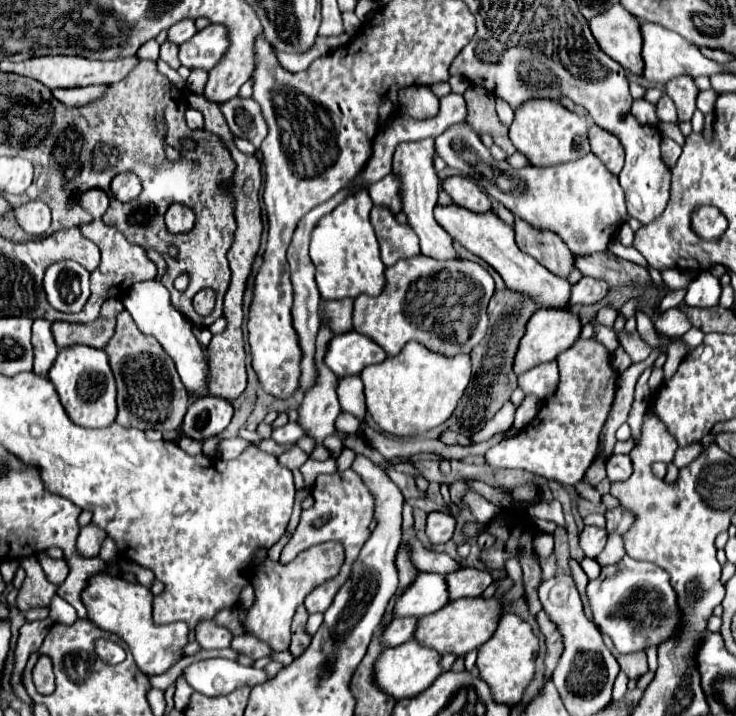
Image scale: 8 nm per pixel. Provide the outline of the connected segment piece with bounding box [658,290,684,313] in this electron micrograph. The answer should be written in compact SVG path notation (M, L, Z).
M674 290L674 292L668 292L664 298L662 298L662 304L658 307L658 312L662 313L672 306L678 306L684 298L684 290Z

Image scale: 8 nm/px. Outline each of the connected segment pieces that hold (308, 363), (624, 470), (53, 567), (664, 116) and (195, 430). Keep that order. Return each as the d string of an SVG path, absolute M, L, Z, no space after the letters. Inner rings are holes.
M336 194L334 198L330 198L330 202L324 202L320 206L316 206L314 210L310 210L302 222L298 222L296 230L294 230L294 238L290 242L290 250L286 252L286 258L290 262L290 276L292 276L292 284L294 284L294 306L292 306L292 324L294 330L298 334L298 344L302 350L302 378L300 378L300 390L310 390L310 386L314 386L314 382L318 380L318 372L316 372L316 360L314 360L314 350L316 350L316 336L318 336L318 326L320 326L320 314L318 314L318 304L322 300L322 296L318 294L318 286L314 280L314 264L310 262L308 256L308 244L310 244L310 232L314 228L314 224L328 212L332 212L340 202L344 202L350 194Z
M612 454L612 456L606 460L606 474L608 474L608 478L610 478L612 482L630 478L630 474L632 474L630 456L626 456L626 454Z
M46 552L36 554L36 558L38 558L42 570L46 572L48 580L50 580L52 584L62 584L62 582L66 580L70 568L68 568L68 562L66 562L64 558L61 560L55 560L50 558Z
M662 96L656 104L656 114L662 122L676 123L678 121L677 110L673 100L670 100L670 96Z
M206 396L188 406L182 432L194 440L206 440L220 434L232 420L232 404L226 398Z

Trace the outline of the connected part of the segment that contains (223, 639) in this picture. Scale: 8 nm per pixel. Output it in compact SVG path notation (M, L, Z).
M201 621L195 629L196 640L204 650L214 648L230 648L230 642L234 634L227 628L220 628L220 625L213 621Z

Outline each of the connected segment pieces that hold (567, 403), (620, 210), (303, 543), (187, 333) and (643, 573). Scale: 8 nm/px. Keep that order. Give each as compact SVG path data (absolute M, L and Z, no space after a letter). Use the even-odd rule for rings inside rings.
M576 340L568 350L564 350L556 358L560 366L560 384L554 396L550 396L544 406L540 408L540 414L532 420L532 424L524 430L520 430L514 438L502 440L500 444L492 446L484 458L486 464L492 468L522 468L534 474L540 474L548 480L556 480L560 484L578 484L592 464L598 448L598 436L600 430L608 418L610 406L614 402L614 392L616 392L616 370L612 368L610 362L610 352L596 340Z
M460 122L436 138L436 154L458 174L476 180L486 194L506 206L516 218L530 222L530 226L538 230L550 230L558 234L574 256L608 250L612 234L624 222L628 222L624 190L618 184L618 176L610 174L606 166L602 166L600 158L592 152L586 154L586 158L578 158L560 166L524 166L516 170L506 162L494 160L474 130L466 122Z
M346 470L346 472L334 472L334 474L322 474L316 478L314 482L314 488L312 488L312 496L314 496L314 506L310 510L304 510L302 516L300 516L300 524L294 532L294 536L290 538L290 542L284 546L282 550L282 564L288 564L290 560L296 558L298 552L310 548L310 546L316 546L316 544L322 544L322 542L340 542L344 546L344 552L346 552L346 560L342 564L342 570L338 574L338 578L332 578L330 582L324 582L322 586L318 586L316 590L312 590L308 596L306 596L306 610L310 614L314 612L326 612L326 608L332 604L336 592L340 590L340 586L350 578L350 568L354 564L354 560L358 558L358 552L360 548L364 546L364 542L368 540L370 536L370 522L372 522L372 508L374 508L374 498L372 494L368 492L368 488L362 484L360 476L352 470ZM324 518L326 522L322 526L316 526L316 522Z
M158 280L136 282L122 296L122 302L124 302L124 308L132 314L138 330L142 330L144 334L152 334L164 346L166 354L170 354L184 386L188 390L196 392L196 396L202 396L202 392L206 390L206 378L208 378L206 350L196 342L196 338L192 334L192 322L188 318L184 318L182 314L178 314L178 310L172 306L170 292L162 286L162 282L158 282Z
M622 558L618 564L604 566L600 576L588 582L586 596L592 608L592 622L602 634L612 638L620 654L640 652L650 644L660 646L680 632L682 612L678 608L678 598L670 586L668 572L656 564Z

